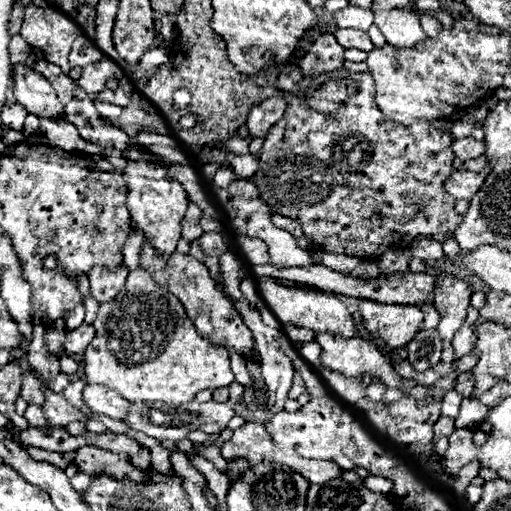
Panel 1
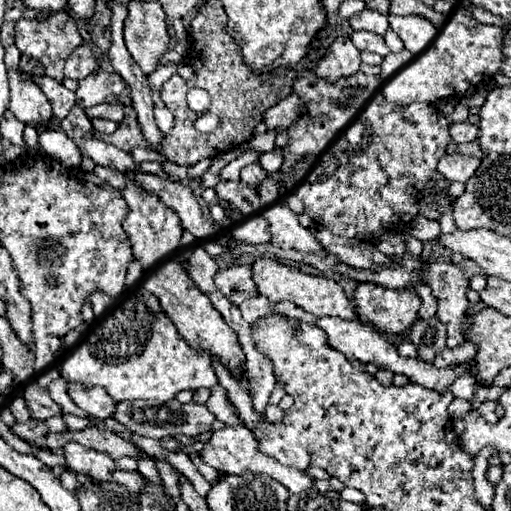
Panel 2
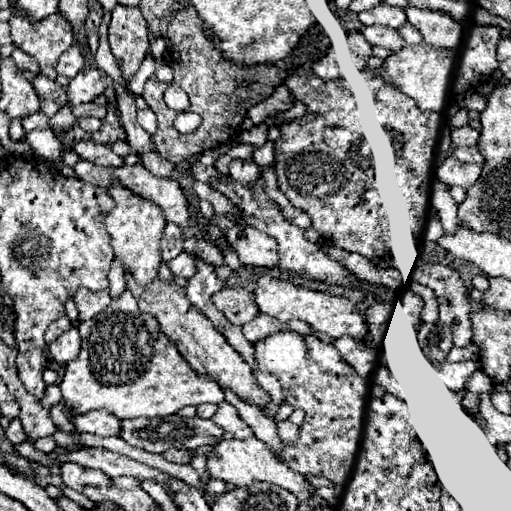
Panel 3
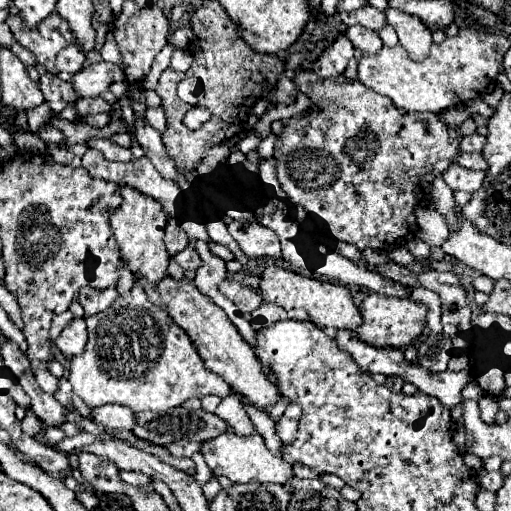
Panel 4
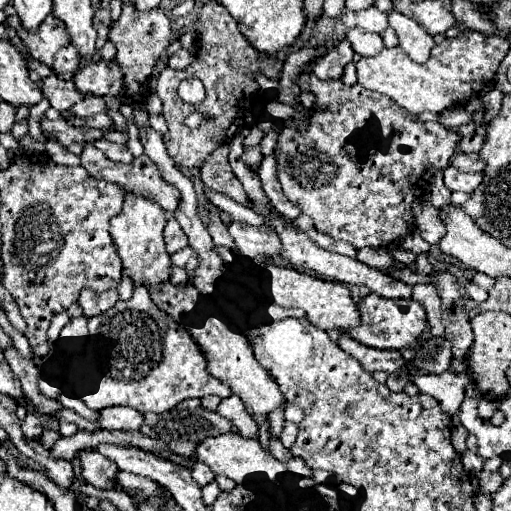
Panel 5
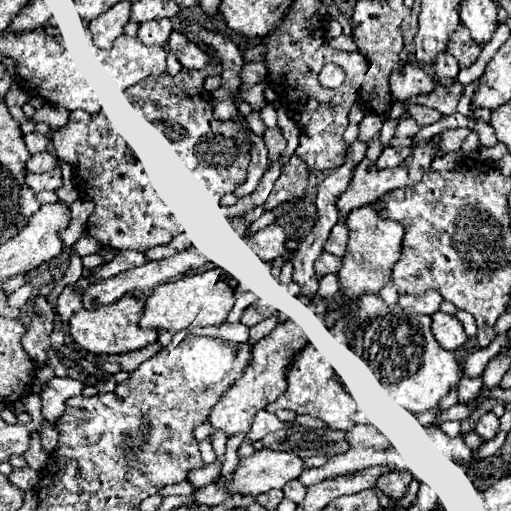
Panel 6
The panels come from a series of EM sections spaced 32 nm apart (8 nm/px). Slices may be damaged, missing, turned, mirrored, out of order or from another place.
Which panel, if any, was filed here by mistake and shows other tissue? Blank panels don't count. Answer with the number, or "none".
none

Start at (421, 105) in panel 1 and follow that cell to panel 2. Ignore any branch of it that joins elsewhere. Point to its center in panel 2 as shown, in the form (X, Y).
(460, 55)

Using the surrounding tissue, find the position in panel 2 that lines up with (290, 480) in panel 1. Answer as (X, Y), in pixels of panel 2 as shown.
(271, 488)

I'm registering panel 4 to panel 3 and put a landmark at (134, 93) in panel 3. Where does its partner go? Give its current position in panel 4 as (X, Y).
(145, 86)

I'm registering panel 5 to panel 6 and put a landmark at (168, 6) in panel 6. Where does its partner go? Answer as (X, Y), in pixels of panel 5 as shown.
(352, 18)

